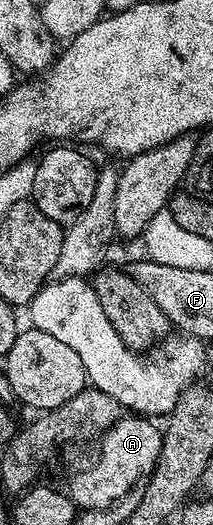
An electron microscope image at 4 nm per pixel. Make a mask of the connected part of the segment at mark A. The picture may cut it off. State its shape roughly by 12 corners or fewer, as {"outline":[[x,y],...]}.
{"outline":[[124,414],[65,485],[76,509],[107,508],[146,481],[163,432]]}

